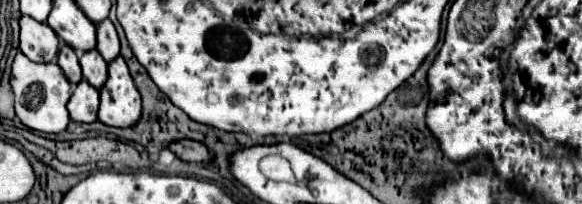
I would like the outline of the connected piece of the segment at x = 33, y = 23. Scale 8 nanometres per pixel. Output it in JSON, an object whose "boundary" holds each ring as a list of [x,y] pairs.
{"boundary":[[[20,17],[20,51],[32,61],[54,61],[60,39],[48,23]]]}

